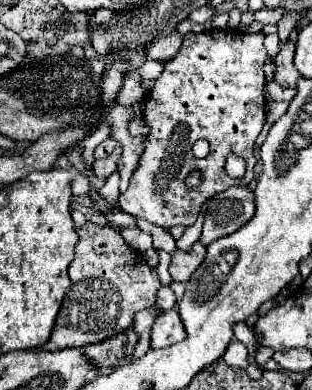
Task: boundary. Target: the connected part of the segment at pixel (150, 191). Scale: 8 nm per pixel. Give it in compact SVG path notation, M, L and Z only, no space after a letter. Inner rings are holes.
M210 29L202 33L184 35L184 43L174 59L164 63L162 75L156 79L154 89L146 97L144 119L150 127L150 135L146 137L144 155L140 159L138 169L134 171L128 191L120 195L120 209L142 217L160 227L184 225L190 227L198 219L200 205L216 195L218 191L226 191L228 187L248 185L254 179L254 143L266 123L266 101L264 101L264 33L240 33L232 29ZM198 139L206 139L210 143L210 153L204 159L196 159L192 155L192 143ZM228 153L238 153L248 159L248 171L242 179L232 179L224 171L224 161ZM192 171L202 173L202 183L194 189L184 185L186 177Z

